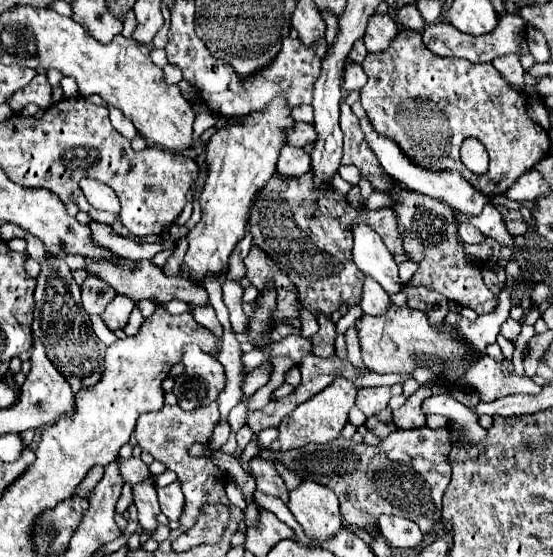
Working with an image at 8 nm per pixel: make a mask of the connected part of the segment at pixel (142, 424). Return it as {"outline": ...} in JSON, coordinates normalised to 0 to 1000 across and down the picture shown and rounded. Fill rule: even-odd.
{"outline":[[[392,725],[356,732],[356,736],[345,736],[345,740],[335,740],[324,729],[295,729],[288,740],[259,743],[248,754],[248,768],[244,768],[248,801],[255,808],[269,811],[280,826],[295,829],[306,844],[320,847],[320,855],[324,855],[324,862],[331,869],[335,916],[331,916],[331,926],[324,934],[324,941],[327,941],[324,955],[338,955],[345,944],[353,944],[371,901],[414,908],[414,898],[407,890],[407,851],[389,837],[385,822],[378,822],[378,819],[353,822],[353,819],[342,815],[342,804],[353,794],[378,794],[392,758],[396,758]]]}

